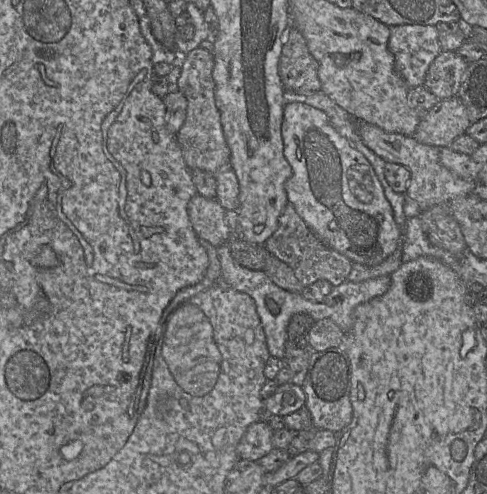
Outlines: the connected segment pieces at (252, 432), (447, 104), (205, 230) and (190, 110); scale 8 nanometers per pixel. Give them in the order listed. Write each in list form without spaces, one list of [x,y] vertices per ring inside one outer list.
[[[261,421],[248,426],[237,446],[239,459],[258,461],[268,454],[273,449],[273,432],[267,423]]]
[[[454,96],[438,101],[423,113],[412,137],[421,144],[445,148],[470,126],[466,108],[458,96]]]
[[[196,194],[188,203],[187,211],[192,227],[201,242],[218,247],[228,242],[233,233],[225,221],[226,210],[217,198]]]
[[[196,48],[186,56],[182,56],[179,65],[181,74],[178,79],[178,91],[187,100],[187,111],[185,122],[176,135],[177,141],[190,170],[199,169],[215,175],[229,166],[230,149],[224,137],[220,112],[215,103],[213,54],[203,48]]]

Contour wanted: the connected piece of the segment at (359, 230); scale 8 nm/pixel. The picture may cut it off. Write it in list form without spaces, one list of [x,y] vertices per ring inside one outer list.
[[[302,102],[285,104],[281,133],[284,156],[292,168],[292,175],[285,183],[288,203],[322,242],[353,263],[367,267],[380,265],[401,247],[403,229],[394,220],[391,205],[373,167],[334,129],[323,111]]]

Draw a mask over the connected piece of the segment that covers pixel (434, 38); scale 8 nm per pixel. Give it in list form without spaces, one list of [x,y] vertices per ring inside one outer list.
[[[435,25],[391,26],[387,47],[394,56],[396,72],[409,89],[424,84],[431,63],[442,51],[438,40],[438,30]]]

